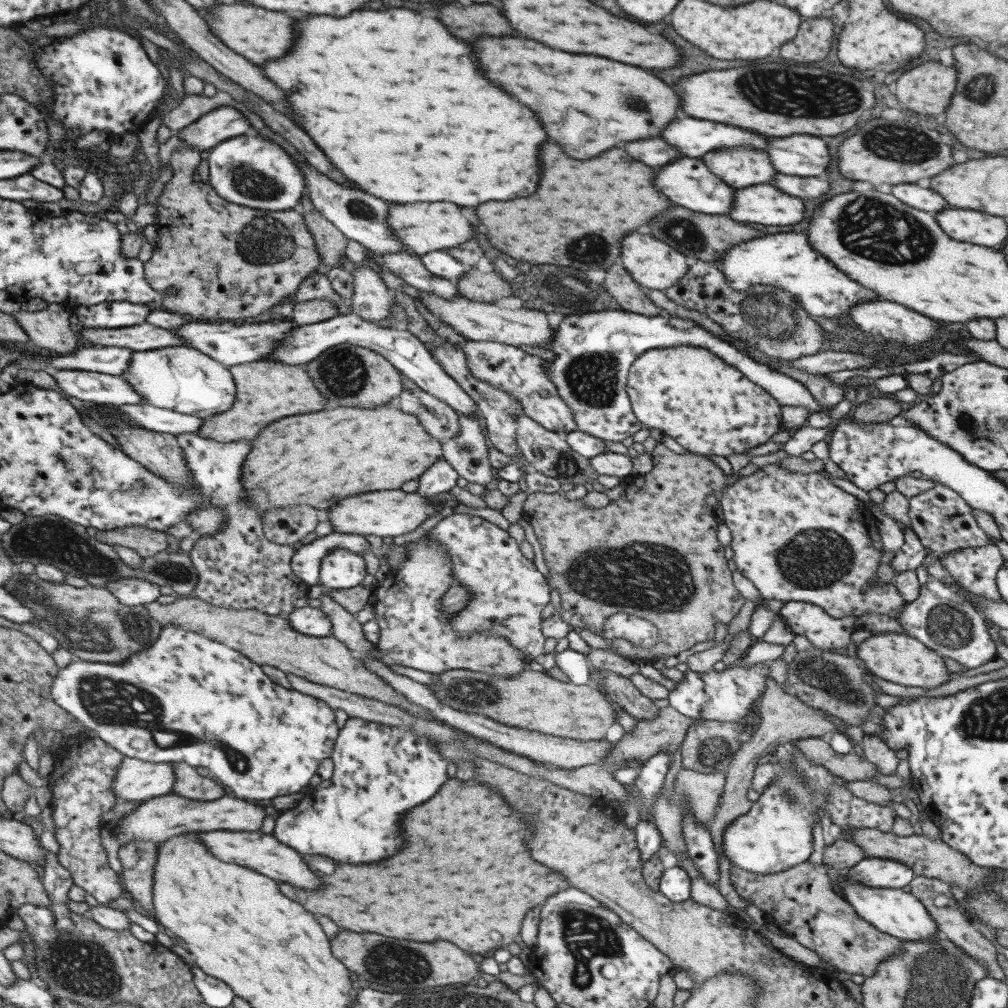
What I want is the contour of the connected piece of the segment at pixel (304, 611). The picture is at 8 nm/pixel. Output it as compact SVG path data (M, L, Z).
M310 605L295 608L286 619L294 630L308 636L328 637L332 634L330 617L321 608L313 608Z

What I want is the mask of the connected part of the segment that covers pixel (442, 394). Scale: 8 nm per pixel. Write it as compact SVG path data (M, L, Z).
M355 313L338 315L324 322L312 323L304 326L296 326L287 335L279 340L275 349L265 356L265 360L275 360L290 366L305 365L307 362L321 356L324 351L338 344L352 344L373 350L381 354L392 366L395 366L402 375L406 375L426 392L433 394L441 401L448 403L457 414L472 416L478 413L475 402L464 392L464 389L442 368L442 365L433 357L424 343L414 336L406 327L390 328L363 320Z

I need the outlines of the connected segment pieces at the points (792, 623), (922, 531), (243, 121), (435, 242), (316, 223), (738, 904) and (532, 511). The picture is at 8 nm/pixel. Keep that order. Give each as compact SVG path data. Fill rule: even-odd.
M790 601L784 604L784 607L778 612L779 618L792 629L792 632L798 636L806 636L817 650L836 651L853 645L852 633L857 629L854 622L858 617L847 616L844 618L834 618L830 616L821 606L802 601Z
M940 483L909 498L910 527L920 539L921 544L934 558L944 558L946 554L962 548L980 548L986 544L994 544L994 540L978 527L972 515L971 506L955 491Z
M222 106L185 126L180 130L179 138L183 144L202 152L229 138L246 135L250 130L252 125L241 111Z
M418 202L418 204L392 204L386 217L389 230L395 234L410 253L420 256L458 246L472 238L472 224L462 216L460 208L450 202Z
M307 193L300 202L303 206L306 226L314 237L316 248L321 258L319 270L327 270L340 265L344 259L344 250L347 246L348 237L334 226L319 210L311 203Z
M767 676L767 687L765 693L759 699L756 711L758 716L760 716L757 732L752 733L751 739L742 743L732 756L732 762L730 762L726 770L728 774L720 805L718 805L709 828L716 852L719 854L720 878L716 888L731 907L746 913L746 900L736 892L736 889L730 882L729 868L732 864L723 853L722 837L724 829L731 822L734 822L735 818L745 815L753 805L751 786L760 758L768 756L769 752L773 752L779 744L784 742L792 742L796 739L808 737L829 738L834 732L839 732L837 724L834 724L829 719L828 713L806 706L796 695L788 695L788 693L784 692L783 687L770 676Z
M661 442L657 443L651 455L654 462L652 470L643 475L632 475L627 479L627 487L624 494L605 507L596 509L586 505L582 499L569 500L563 493L548 494L543 492L528 492L523 506L524 516L529 524L534 527L534 533L536 533L536 538L540 542L540 546L542 546L542 551L544 552L544 562L550 572L548 574L549 587L558 590L561 604L566 610L566 615L581 614L583 626L600 636L606 617L616 613L632 614L656 625L659 632L658 644L652 646L646 656L630 656L630 659L640 663L654 662L658 658L658 652L662 652L662 656L677 656L681 652L689 650L698 642L713 640L715 624L721 622L728 626L734 620L734 616L740 612L740 608L742 608L745 602L740 592L735 590L732 580L732 570L728 567L728 560L725 558L725 547L718 542L717 531L719 525L716 523L712 508L707 506L704 501L706 496L710 496L710 494L724 492L725 488L735 483L740 476L738 473L724 474L724 471L706 455L690 452L677 454Z

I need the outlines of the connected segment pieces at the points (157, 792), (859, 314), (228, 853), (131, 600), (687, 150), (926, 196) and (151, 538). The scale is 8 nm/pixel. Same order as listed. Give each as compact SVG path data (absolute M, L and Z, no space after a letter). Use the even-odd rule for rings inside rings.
M124 757L112 781L112 793L126 802L147 801L173 791L175 774L168 762L144 762Z
M882 298L855 304L849 312L850 318L856 323L857 328L865 333L878 335L884 340L892 339L905 342L908 345L923 344L938 338L938 322L930 319L924 314L910 310L904 305L896 304Z
M261 830L254 832L204 832L204 834L200 834L200 840L222 862L234 862L238 866L258 870L260 874L266 874L272 880L288 882L288 884L304 888L304 890L316 890L320 886L320 880L308 870L308 866L304 864L304 860L300 858L300 854L296 850L288 848L286 844L280 844L270 834L262 834Z
M124 578L118 582L108 582L105 588L126 606L146 606L156 601L161 595L160 586L138 578Z
M688 116L670 122L668 128L664 128L664 134L660 134L660 138L690 158L698 158L706 152L732 146L754 146L758 150L764 150L768 144L766 136Z
M898 184L892 188L891 193L904 204L912 206L912 208L918 208L918 210L926 210L926 212L940 212L944 208L950 208L946 206L946 200L936 194L934 190L926 190L926 188L920 188L916 184Z
M126 526L102 532L104 543L110 547L125 547L134 550L138 556L146 558L166 551L166 533L156 532L142 526Z

